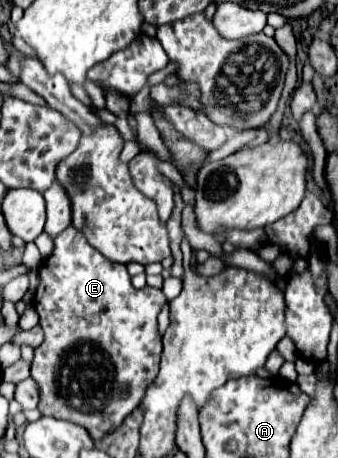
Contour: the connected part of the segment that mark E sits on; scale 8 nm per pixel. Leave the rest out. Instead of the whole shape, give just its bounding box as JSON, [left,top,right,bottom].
[30,227,166,439]

